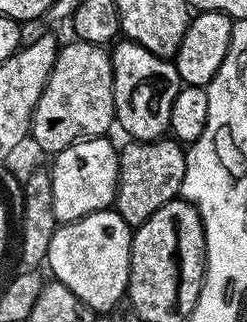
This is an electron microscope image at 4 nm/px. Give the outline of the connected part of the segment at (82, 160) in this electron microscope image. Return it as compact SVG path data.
M106 137L79 139L53 156L54 168L49 168L48 174L52 181L52 209L59 224L83 219L88 213L105 211L113 204L118 192L119 148L113 147L108 140Z

